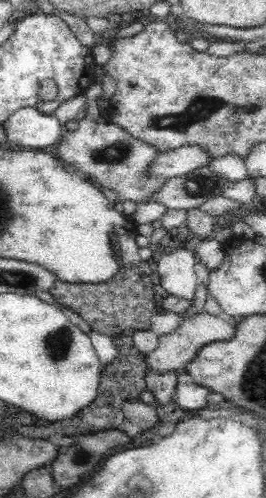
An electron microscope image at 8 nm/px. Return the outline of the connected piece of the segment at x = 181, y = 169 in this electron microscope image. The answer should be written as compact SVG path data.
M183 145L177 149L163 151L155 157L149 172L167 180L172 177L181 177L198 167L207 166L211 161L207 152L206 149L196 145Z

